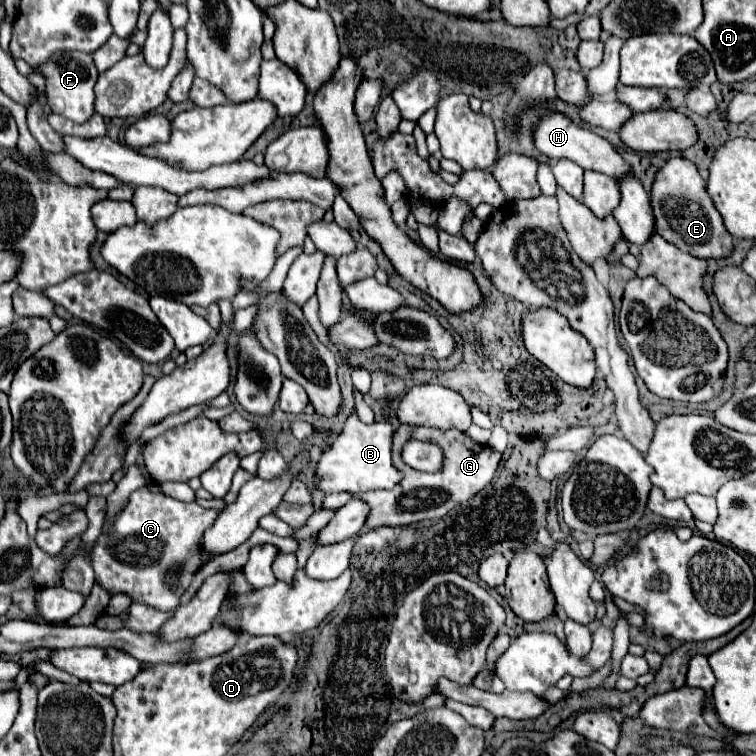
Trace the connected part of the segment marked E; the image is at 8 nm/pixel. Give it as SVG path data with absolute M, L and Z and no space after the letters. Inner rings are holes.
M674 157L668 159L664 167L658 169L650 203L656 219L656 233L660 233L668 243L676 245L684 253L700 259L718 259L732 253L732 235L724 229L722 217L716 211L712 199L706 193L704 179L698 175L696 165L690 159Z

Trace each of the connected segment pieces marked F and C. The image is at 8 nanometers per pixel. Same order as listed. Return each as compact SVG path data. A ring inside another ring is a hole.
M56 53L52 61L46 61L38 71L46 77L46 95L50 109L74 123L84 123L92 117L94 111L94 85L98 79L92 55L88 53Z
M148 487L136 489L116 517L112 531L100 535L92 549L96 581L110 593L128 593L134 603L174 611L202 561L200 537L214 523L216 515L216 509L202 509L198 503L184 503L164 493L154 493ZM160 569L164 575L160 575Z

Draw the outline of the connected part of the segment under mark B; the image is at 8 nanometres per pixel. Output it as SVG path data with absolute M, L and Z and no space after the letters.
M356 415L348 417L340 437L320 457L320 463L316 469L320 489L324 493L330 493L330 491L366 493L374 489L392 489L394 485L398 485L404 475L400 469L392 465L392 435L394 435L394 429L388 421L366 425Z

